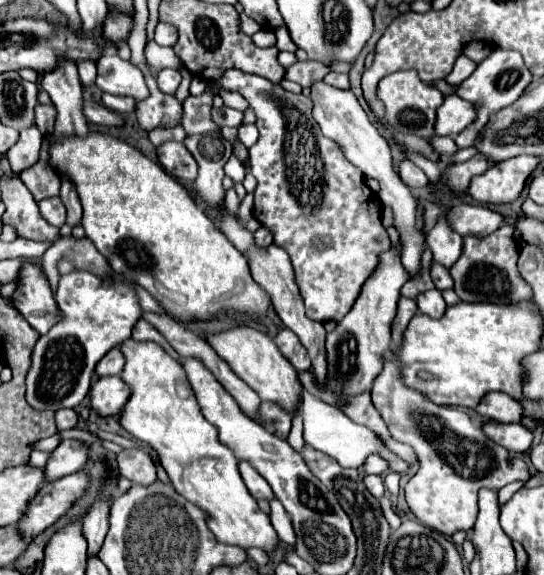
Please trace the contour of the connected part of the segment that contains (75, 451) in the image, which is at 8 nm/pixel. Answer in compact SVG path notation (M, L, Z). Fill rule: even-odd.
M63 440L49 456L45 464L45 480L57 480L61 476L83 470L87 462L87 446L79 440Z

